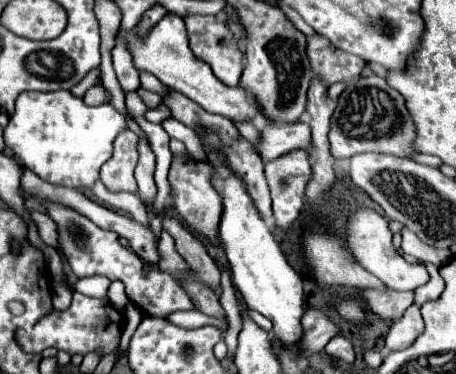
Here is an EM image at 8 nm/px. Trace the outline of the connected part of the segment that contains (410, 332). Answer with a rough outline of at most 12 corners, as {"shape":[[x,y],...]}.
{"shape":[[419,305],[395,321],[385,351],[411,347],[423,331]]}

